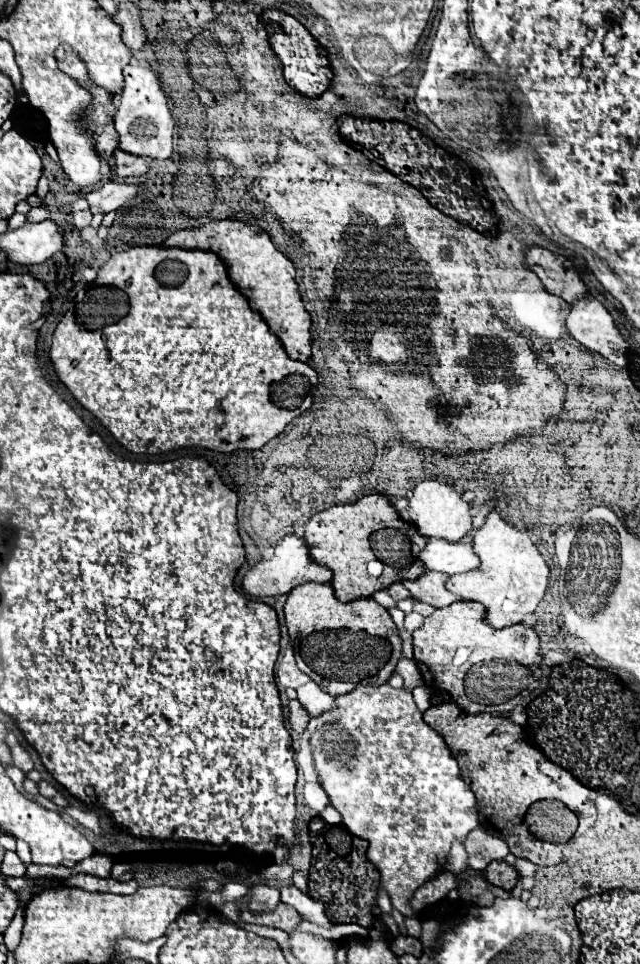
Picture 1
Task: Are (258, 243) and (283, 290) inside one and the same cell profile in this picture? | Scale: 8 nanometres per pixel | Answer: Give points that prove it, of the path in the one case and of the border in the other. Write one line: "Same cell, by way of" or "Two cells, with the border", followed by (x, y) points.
Same cell, by way of (272, 266)

